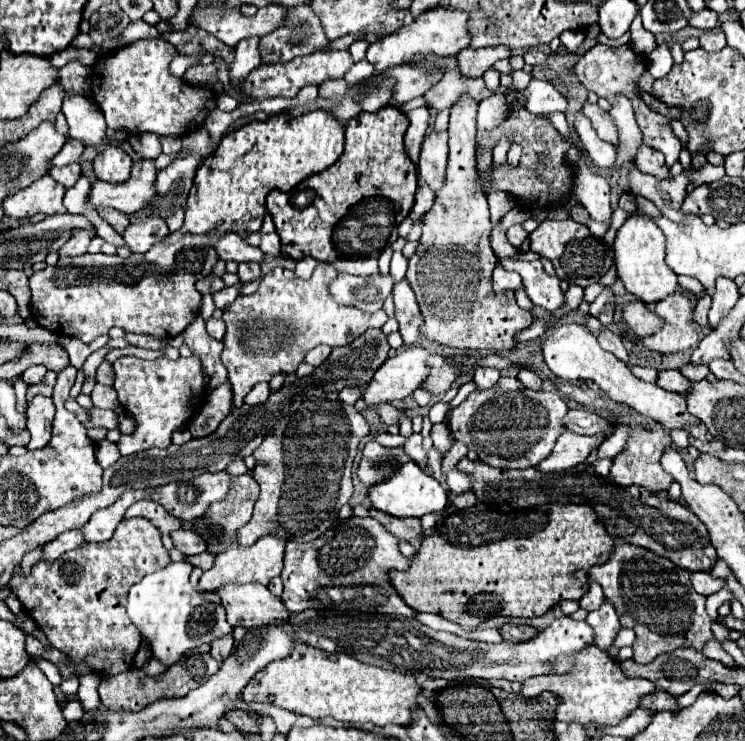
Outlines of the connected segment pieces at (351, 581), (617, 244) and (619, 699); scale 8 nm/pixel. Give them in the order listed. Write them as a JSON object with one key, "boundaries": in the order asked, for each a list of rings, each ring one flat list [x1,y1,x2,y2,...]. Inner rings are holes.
{"boundaries":[[[350,517,348,521,336,521,330,531,320,535,318,539,310,543,286,543,286,555,284,555,284,569,282,569,282,601,288,611,292,609,304,609,304,607,316,607,316,609,358,609,368,613,388,613,388,615,402,615,402,617,414,617,414,609,410,609,400,595,394,591,394,587,388,581,390,569,408,569,408,559,398,549,398,539,390,535,376,519,372,517],[358,527,366,529,368,535,358,535]],[[632,217,618,229,614,239,614,263,618,279,624,283,626,291,642,299,646,305,658,303,666,295,678,289,678,275,666,265,666,239,660,227,652,219]],[[588,645,584,651,578,651,574,669,566,675,538,675,524,681,522,695,532,699,542,691,550,691,558,697,556,719,564,723,582,723,582,725,618,725,624,721,636,707,640,697,654,691,654,685,648,679,626,677,620,669,620,663,610,657,606,651,596,645]]]}

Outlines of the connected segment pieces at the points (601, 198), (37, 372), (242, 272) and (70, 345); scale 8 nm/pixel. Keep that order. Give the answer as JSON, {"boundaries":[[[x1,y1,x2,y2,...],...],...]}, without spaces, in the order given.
{"boundaries":[[[580,159,576,163,576,181,574,193,578,195,584,209,598,221,608,221,612,215,610,207,610,187,606,179,598,173,592,173,586,163]],[[32,365,32,367,28,367,28,369,24,371,22,379,24,379,26,385,36,385,36,383,40,383,40,381,44,379,46,373,48,373,48,369,46,369,44,365]],[[246,261,246,263,238,263,238,277,242,283,248,283,248,281,254,281,260,277,260,265,258,263,252,263,252,261]],[[100,335,100,337,96,337,92,343,80,343,78,339,58,337,58,343,66,349,66,353,70,355,70,363,72,363,76,369,82,369,86,357,90,357,94,351,106,347,108,341,110,341,108,335]]]}

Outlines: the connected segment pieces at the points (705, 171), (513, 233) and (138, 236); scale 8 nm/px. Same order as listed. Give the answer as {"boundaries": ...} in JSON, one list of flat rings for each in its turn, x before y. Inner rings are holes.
{"boundaries":[[[704,165,698,173,696,173,696,181,698,183,712,183,712,181,718,181,726,175,726,171,722,167,714,167,714,165]],[[514,225,514,227,510,227,508,229,508,241,510,241,510,245,514,245,516,249,522,245,522,241,528,237,528,233,524,231,524,227,522,225]],[[140,215,140,217,132,217,132,221,122,233,122,239,134,253,144,253,164,235,168,235,168,227,162,221,162,217]]]}

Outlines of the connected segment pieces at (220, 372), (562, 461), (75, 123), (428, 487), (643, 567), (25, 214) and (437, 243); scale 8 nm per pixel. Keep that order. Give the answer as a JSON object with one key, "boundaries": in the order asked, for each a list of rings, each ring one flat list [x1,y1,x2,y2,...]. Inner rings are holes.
{"boundaries":[[[196,317,194,323,190,323,186,327,182,337,184,337,184,343,192,349,192,353,198,355,202,361,204,373,208,377,208,391,212,391,212,387,218,387,220,383,224,383,228,379,228,371,220,361,222,341,216,341,206,333,204,319]],[[564,431,560,435,560,439,556,441,552,453,546,459,542,459,536,465,536,469,540,473,556,473,556,471,566,471,570,467,576,467,578,463,586,461,592,447,598,447,606,439,606,435,610,435,610,433,584,437,584,435,576,435,572,431]],[[64,91,62,113,66,115,70,137,84,141,86,145,100,145,106,135,106,123,102,111,86,101,84,95]],[[408,461,396,471,392,479,370,489,370,501,372,507,394,517,422,517,426,513,442,511,448,503,448,491,432,475,426,475,420,467,416,467,416,463]],[[616,539,608,561,594,565,588,571,588,577,602,585,604,595,618,611,620,625,636,631,632,649,634,661,638,663,650,663,656,655,674,651,678,647,694,647,702,651,704,643,714,637,710,631,712,619,704,609,706,597,694,591,690,573,676,567,670,559,652,553,650,549]],[[44,175,42,179,34,181,30,187,20,189,18,193,4,199,2,209,4,215,14,219,28,219,36,213,44,213,44,215,66,213,62,205,64,193,66,189,60,183,56,183,50,175]],[[460,99,456,107,452,107,450,113,450,127,448,127,448,145,450,145,450,157,448,157,448,171,446,171,446,185,436,193,436,201,432,209,424,215,424,229,420,237,420,245,416,253,408,261,408,273,406,279,416,293,418,305,424,315,422,333,448,347,460,347,460,349,488,349,488,351,508,351,516,345,514,335,520,329,526,329,532,325,530,311,518,307,514,293,496,295,492,291,492,271,496,267,496,255,488,243,488,231,492,231,490,213,486,195,478,189,478,171,476,171,476,101,472,99]]]}

